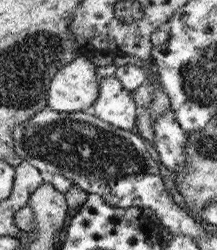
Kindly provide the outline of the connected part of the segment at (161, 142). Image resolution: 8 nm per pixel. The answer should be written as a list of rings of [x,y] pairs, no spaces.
[[[170,109],[154,121],[155,147],[163,166],[172,173],[184,169],[186,133],[176,123],[174,112]]]

